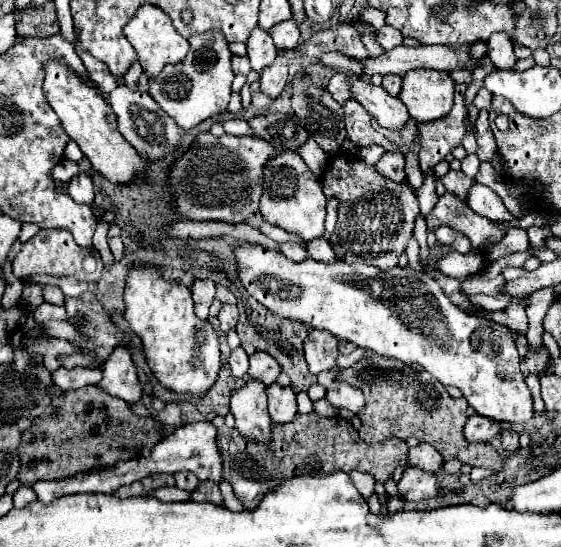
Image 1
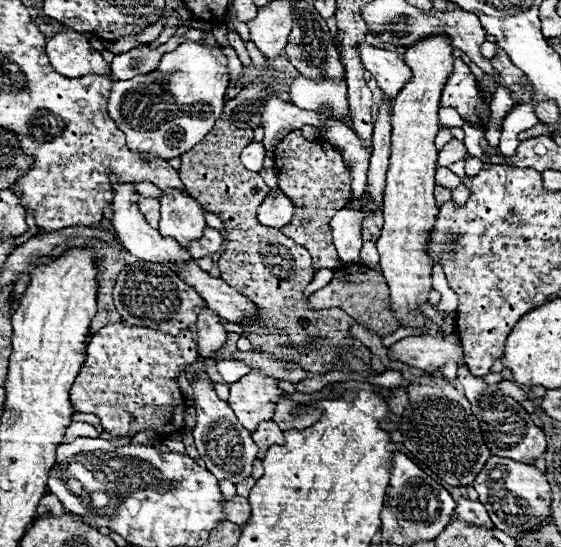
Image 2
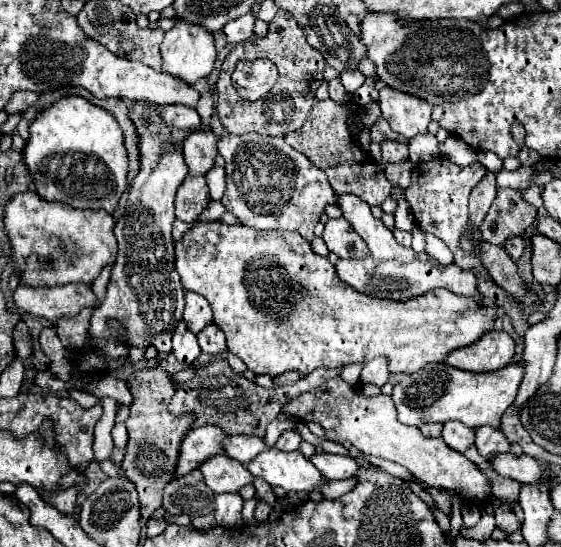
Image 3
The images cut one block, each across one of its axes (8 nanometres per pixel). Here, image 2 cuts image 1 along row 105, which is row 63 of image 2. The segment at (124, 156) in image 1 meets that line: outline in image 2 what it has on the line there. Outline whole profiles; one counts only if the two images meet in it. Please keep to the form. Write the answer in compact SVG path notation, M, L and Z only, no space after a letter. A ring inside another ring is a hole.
M74 30L58 32L48 38L46 56L52 68L68 78L80 78L86 74L112 74L102 54L90 46L88 38Z

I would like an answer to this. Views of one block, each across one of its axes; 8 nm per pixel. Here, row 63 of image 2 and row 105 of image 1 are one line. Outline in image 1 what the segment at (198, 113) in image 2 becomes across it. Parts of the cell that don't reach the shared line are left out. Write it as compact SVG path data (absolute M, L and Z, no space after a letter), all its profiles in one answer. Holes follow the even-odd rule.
M208 30L202 34L194 34L188 38L188 42L190 42L188 56L178 64L166 66L158 74L158 78L150 80L150 96L184 130L194 128L206 118L214 118L226 112L226 106L232 94L230 84L234 80L234 72L230 68L232 52L228 50L228 40L224 38L220 30Z

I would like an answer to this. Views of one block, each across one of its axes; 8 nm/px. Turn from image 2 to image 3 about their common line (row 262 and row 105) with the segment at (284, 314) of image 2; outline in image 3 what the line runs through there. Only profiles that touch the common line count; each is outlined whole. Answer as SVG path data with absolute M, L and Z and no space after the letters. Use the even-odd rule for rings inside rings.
M278 10L274 20L268 26L270 26L270 30L268 30L266 38L262 38L260 42L250 40L250 42L242 42L242 44L234 46L222 62L222 70L220 70L220 76L216 82L216 88L218 88L216 110L218 110L222 126L230 134L262 132L268 136L286 136L286 134L302 128L302 124L306 122L306 118L312 110L314 94L316 94L318 86L324 82L326 60L318 50L314 50L306 44L302 28L296 24L294 16L290 16L290 12L286 12L286 10ZM256 58L266 58L278 66L278 80L274 84L274 88L270 90L270 96L274 98L274 102L248 102L236 94L236 88L230 82L230 74L236 68L236 62L256 60Z

